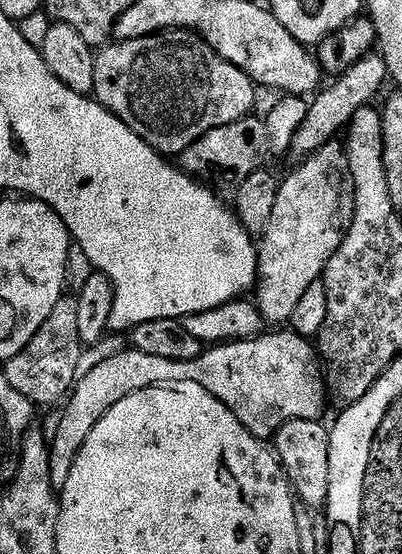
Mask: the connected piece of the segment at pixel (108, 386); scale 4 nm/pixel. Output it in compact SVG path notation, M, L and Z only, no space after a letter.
M264 333L252 339L238 339L237 342L224 342L202 350L199 357L191 361L167 361L167 357L151 357L151 353L143 353L136 349L126 349L115 357L107 357L98 367L91 369L87 377L78 379L67 402L65 412L57 423L57 432L51 435L49 443L49 480L54 489L67 485L67 477L71 473L71 465L75 465L75 457L79 457L79 449L87 441L91 429L105 416L107 409L119 405L123 397L131 397L131 393L139 393L148 387L163 387L175 381L195 381L195 385L203 385L207 393L214 395L250 433L257 439L269 441L277 431L287 425L287 421L296 419L320 420L327 408L327 392L323 364L315 350L314 344L306 336L296 333L289 335L271 335Z

